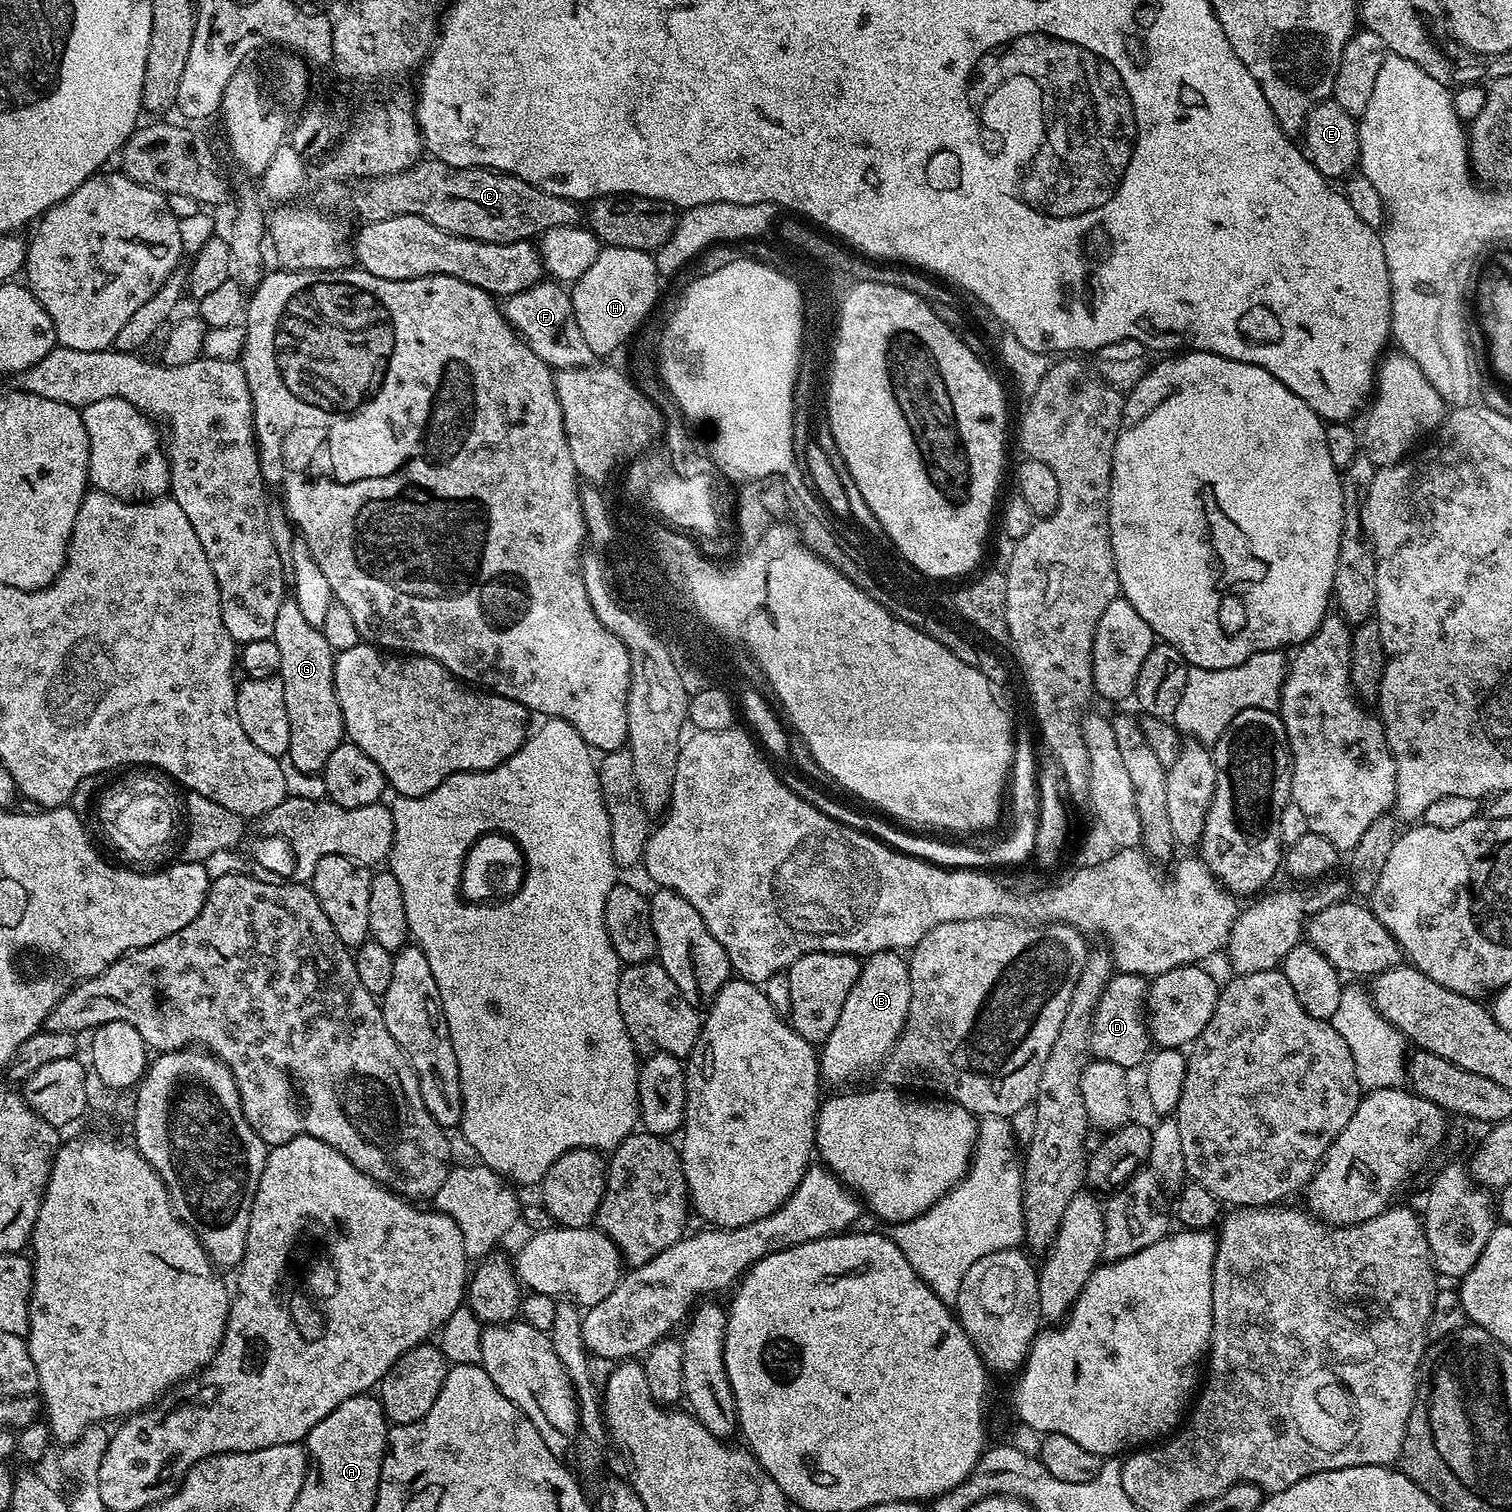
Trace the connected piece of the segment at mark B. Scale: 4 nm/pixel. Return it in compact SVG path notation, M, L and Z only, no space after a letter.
M899 951L874 952L860 965L858 982L854 982L854 990L846 997L846 1003L842 1005L842 1014L838 1014L838 1026L830 1034L830 1038L824 1041L818 1052L820 1061L820 1074L825 1081L832 1084L848 1084L844 1086L856 1086L859 1080L864 1080L872 1071L879 1069L888 1059L900 1034L904 1030L904 1023L908 1017L910 1006L910 974L908 973L908 960Z

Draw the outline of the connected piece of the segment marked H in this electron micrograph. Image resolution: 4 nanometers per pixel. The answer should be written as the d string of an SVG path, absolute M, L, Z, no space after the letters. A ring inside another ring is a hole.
M601 247L598 258L594 258L594 266L590 266L590 270L586 270L586 274L582 274L582 278L574 281L570 288L578 330L582 330L582 338L586 338L590 350L594 350L597 357L604 358L618 351L640 332L656 304L660 283L662 277L656 271L653 253Z

